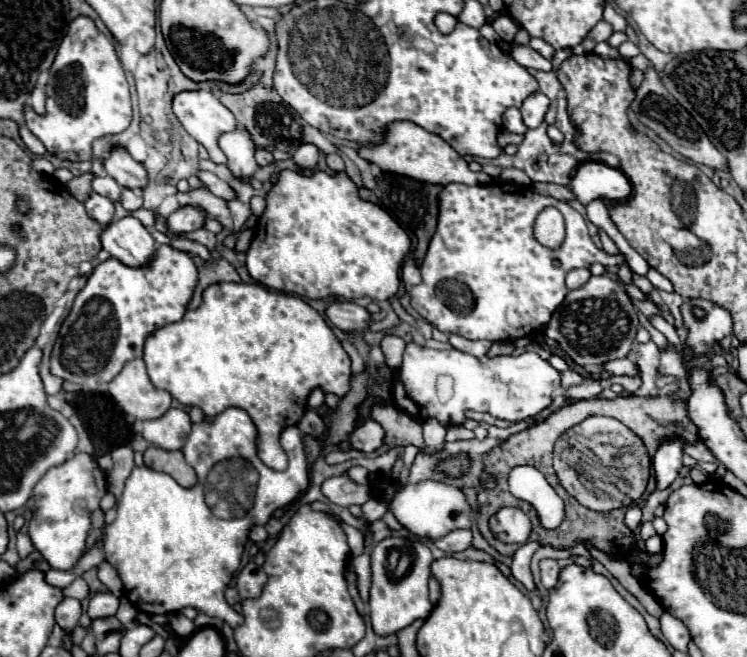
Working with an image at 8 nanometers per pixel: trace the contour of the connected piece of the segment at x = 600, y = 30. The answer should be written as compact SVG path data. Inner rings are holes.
M598 21L596 23L596 27L590 31L590 39L594 39L596 43L600 43L600 41L608 41L608 37L612 35L612 25L610 23L606 23L606 21Z

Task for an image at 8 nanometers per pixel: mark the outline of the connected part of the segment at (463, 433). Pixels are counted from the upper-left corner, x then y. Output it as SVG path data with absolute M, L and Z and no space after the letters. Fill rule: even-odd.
M452 425L446 433L446 441L458 441L458 439L474 439L474 431L466 429L464 425Z

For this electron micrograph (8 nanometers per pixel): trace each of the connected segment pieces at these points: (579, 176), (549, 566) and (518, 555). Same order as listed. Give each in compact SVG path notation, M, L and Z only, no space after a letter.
M588 161L582 163L570 181L570 189L582 205L594 199L604 199L608 203L624 201L632 193L632 187L620 169L612 169L604 163Z
M544 559L542 563L540 563L540 571L542 571L542 585L546 587L546 589L552 589L552 587L556 587L556 583L558 583L558 575L560 575L560 563L558 561L552 561L552 559Z
M524 543L512 557L512 565L510 565L510 571L512 571L512 577L520 583L524 583L524 587L528 591L534 589L534 581L532 581L532 573L530 573L530 559L534 555L534 551L538 549L538 543Z

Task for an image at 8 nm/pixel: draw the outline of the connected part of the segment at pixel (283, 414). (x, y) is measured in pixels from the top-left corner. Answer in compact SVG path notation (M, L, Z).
M214 283L206 287L198 309L186 311L178 323L160 327L146 337L142 359L154 387L166 389L182 405L200 407L206 421L212 421L228 407L244 409L258 429L258 457L276 471L284 471L288 465L286 453L278 441L280 433L284 427L300 421L310 391L322 387L324 393L344 397L352 377L350 357L320 313L300 297L274 293L258 283Z

